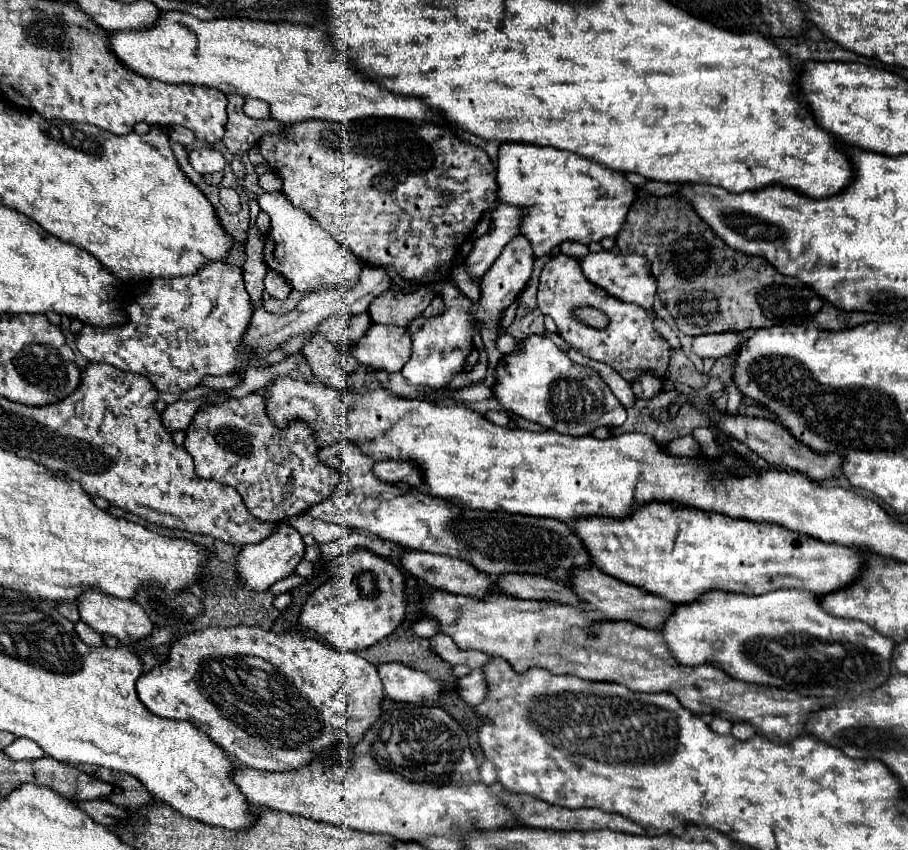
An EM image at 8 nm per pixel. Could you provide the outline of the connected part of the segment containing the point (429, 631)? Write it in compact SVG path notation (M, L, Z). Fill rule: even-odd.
M418 620L412 624L412 634L420 638L430 638L436 634L436 624L434 620Z

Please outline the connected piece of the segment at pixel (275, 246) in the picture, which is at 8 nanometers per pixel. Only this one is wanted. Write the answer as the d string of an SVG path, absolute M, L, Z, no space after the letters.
M264 192L258 196L260 210L270 216L270 230L264 238L262 258L266 266L282 274L298 292L314 292L326 284L342 284L362 272L362 262L352 252L340 248L332 236L322 230L304 210L292 206L282 192Z

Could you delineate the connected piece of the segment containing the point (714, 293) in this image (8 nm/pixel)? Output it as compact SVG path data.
M680 196L638 198L630 206L626 222L616 238L616 244L622 254L642 254L648 258L650 266L656 268L658 298L672 314L678 328L688 336L744 332L770 326L798 326L808 322L810 316L822 308L822 298L800 280L780 274L764 258L748 258L746 254L728 248Z

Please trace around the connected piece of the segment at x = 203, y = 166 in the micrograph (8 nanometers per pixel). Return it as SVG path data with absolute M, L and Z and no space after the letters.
M204 146L204 148L196 148L190 152L190 164L192 168L200 174L200 176L206 176L206 174L214 174L214 172L222 172L226 162L222 158L222 154L212 148L212 146Z

